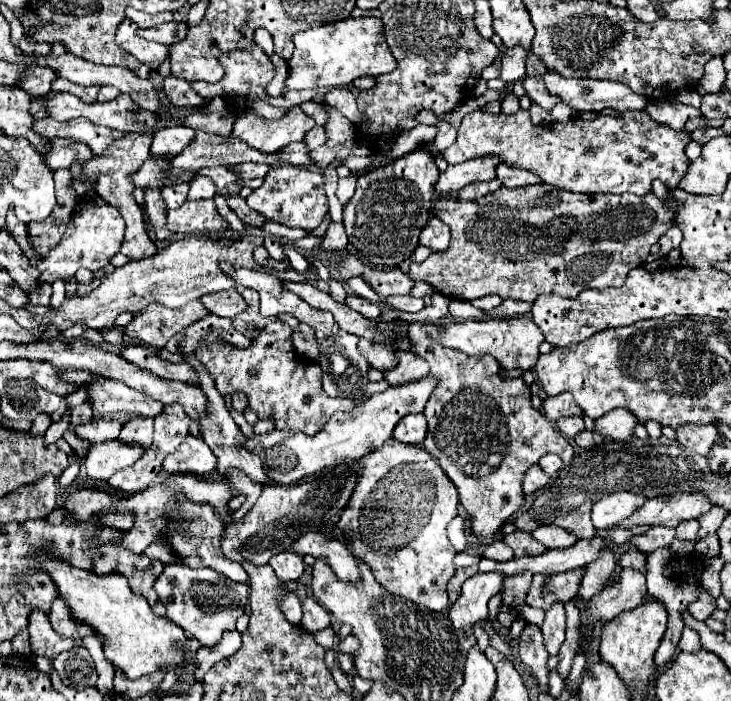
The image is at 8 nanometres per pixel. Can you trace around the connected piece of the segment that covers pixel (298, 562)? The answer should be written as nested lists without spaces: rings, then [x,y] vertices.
[[[290,550],[272,556],[268,564],[274,568],[274,572],[278,574],[280,580],[296,580],[304,572],[302,556],[296,554],[296,552],[290,552]]]

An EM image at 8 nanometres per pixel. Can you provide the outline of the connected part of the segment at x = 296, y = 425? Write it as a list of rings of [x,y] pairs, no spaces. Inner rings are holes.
[[[284,322],[268,324],[250,348],[200,346],[196,358],[204,362],[204,368],[212,374],[220,394],[232,396],[234,392],[244,392],[258,418],[274,420],[276,430],[302,430],[304,434],[316,434],[336,410],[352,412],[356,408],[356,402],[328,398],[328,394],[324,394],[320,366],[316,362],[302,362],[302,358],[294,354],[292,328]]]

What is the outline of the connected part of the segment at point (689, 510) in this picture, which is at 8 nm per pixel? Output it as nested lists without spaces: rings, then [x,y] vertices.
[[[676,492],[676,496],[656,496],[648,498],[640,510],[636,510],[632,516],[628,516],[624,522],[618,522],[616,528],[642,528],[642,526],[666,526],[674,528],[682,520],[698,518],[700,514],[708,512],[712,504],[704,494],[682,494]]]

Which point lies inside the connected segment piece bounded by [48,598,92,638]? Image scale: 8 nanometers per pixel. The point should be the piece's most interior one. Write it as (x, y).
(59, 616)

